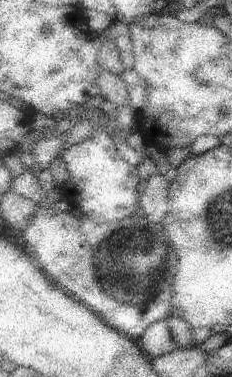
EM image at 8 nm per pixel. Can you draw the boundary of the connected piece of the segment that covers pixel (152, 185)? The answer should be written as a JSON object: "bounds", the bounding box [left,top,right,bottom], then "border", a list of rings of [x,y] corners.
{"bounds":[141,175,170,224],"border":[[[154,175],[147,180],[141,196],[141,214],[153,224],[161,224],[170,212],[170,183],[163,175]]]}

